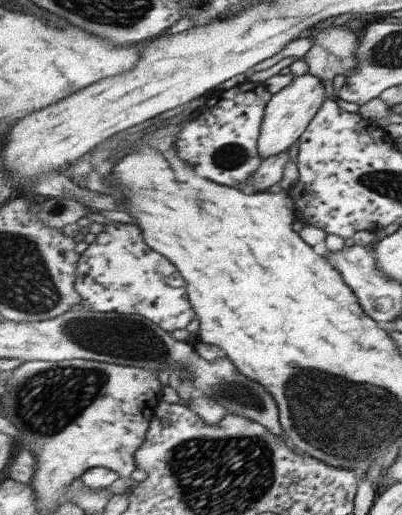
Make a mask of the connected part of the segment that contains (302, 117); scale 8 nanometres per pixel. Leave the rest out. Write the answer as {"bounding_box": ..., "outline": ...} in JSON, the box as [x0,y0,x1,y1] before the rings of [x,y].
{"bounding_box":[259,71,327,159],"outline":[[[309,71],[306,74],[296,76],[288,87],[273,94],[273,98],[267,105],[267,115],[265,115],[259,139],[262,159],[270,159],[270,156],[288,150],[288,147],[292,147],[296,141],[299,141],[327,99],[327,85],[321,77],[312,75]]]}

